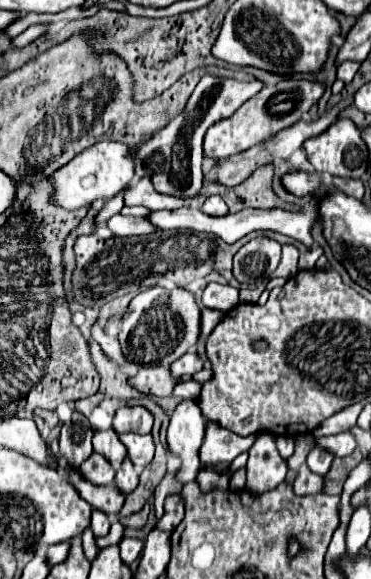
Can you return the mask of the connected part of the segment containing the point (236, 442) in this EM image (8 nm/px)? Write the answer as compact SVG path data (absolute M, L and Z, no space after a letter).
M209 421L205 427L205 439L203 439L203 445L199 451L201 469L231 463L239 453L245 453L247 449L251 449L253 441L257 441L257 433L253 433L249 437L241 437L241 435Z

